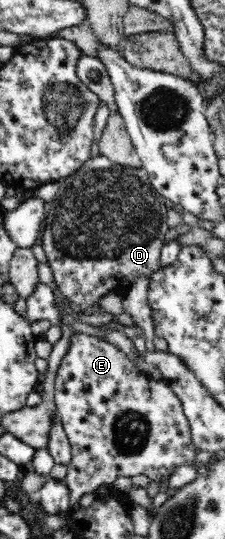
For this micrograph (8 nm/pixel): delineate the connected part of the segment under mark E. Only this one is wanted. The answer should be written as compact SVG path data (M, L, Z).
M74 332L70 338L68 350L61 360L61 363L57 366L55 376L54 402L56 403L57 416L63 424L63 429L70 441L72 451L72 462L67 466L67 474L65 477L70 493L69 503L71 506L67 515L71 510L76 510L76 508L80 506L80 498L82 498L84 494L93 494L100 485L112 485L120 476L128 476L128 478L131 478L132 476L143 474L152 480L152 482L157 482L159 486L166 486L170 492L178 490L197 477L198 462L196 462L196 454L198 454L200 450L192 443L190 423L188 423L188 418L184 416L182 401L178 399L176 393L172 391L172 388L165 381L156 380L156 378L146 378L142 375L140 370L134 366L124 351L120 350L116 345L106 342L103 338L97 336Z

